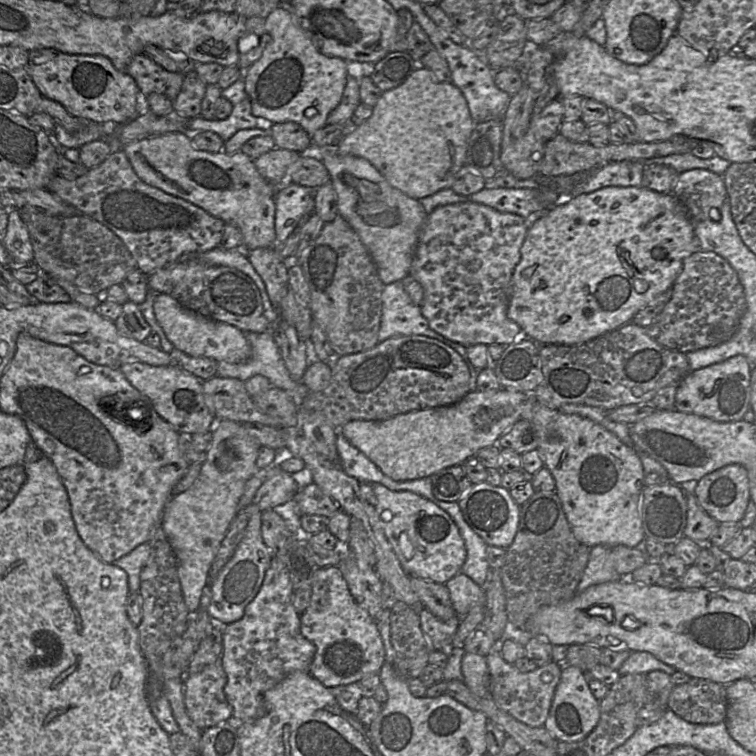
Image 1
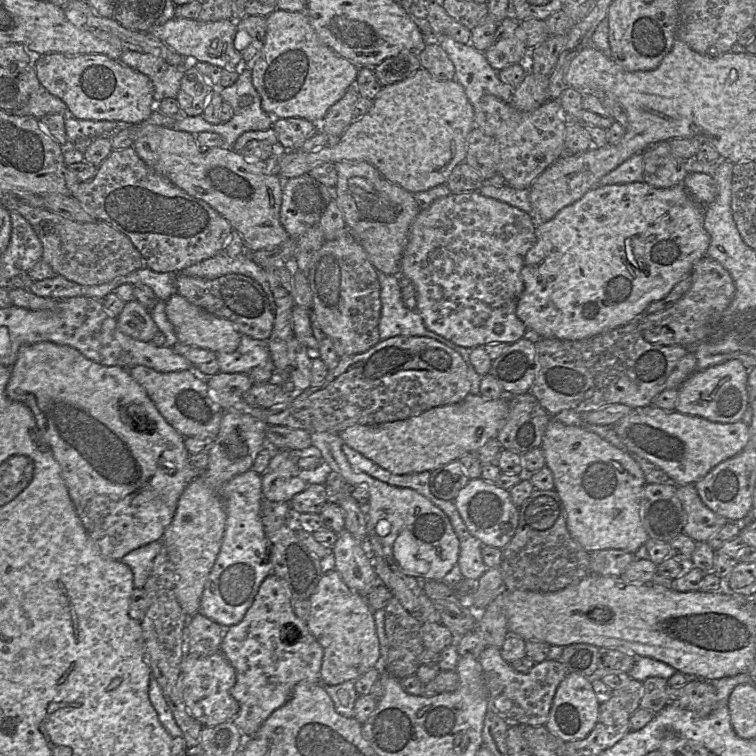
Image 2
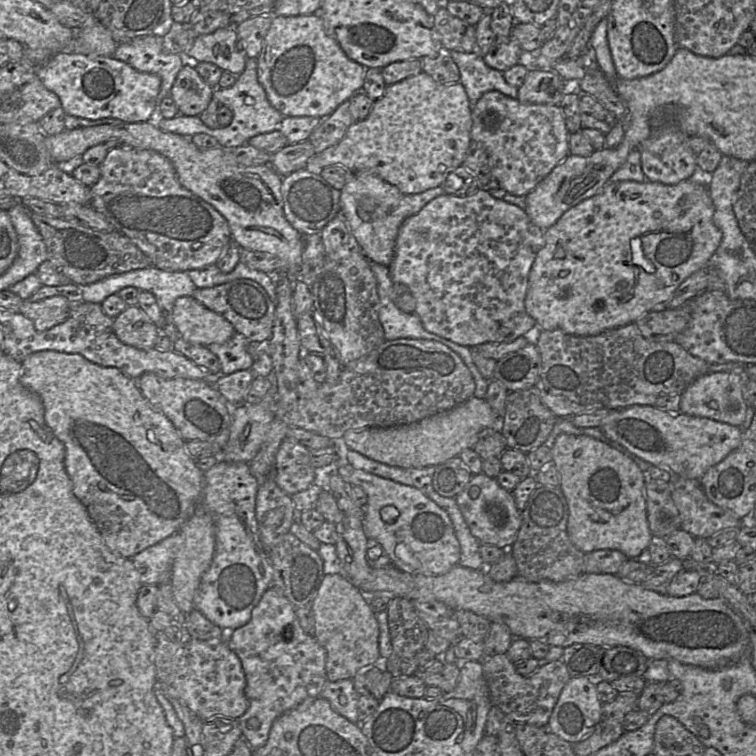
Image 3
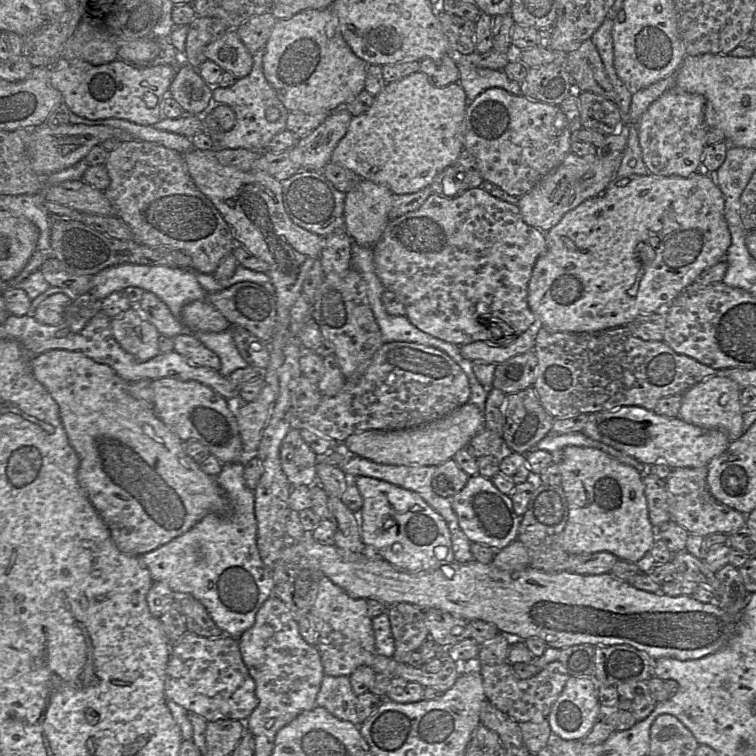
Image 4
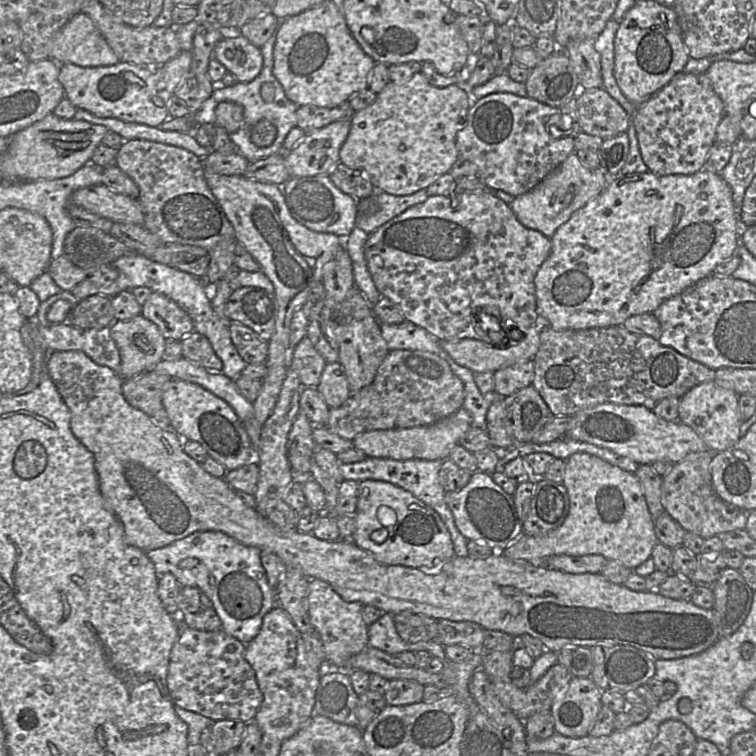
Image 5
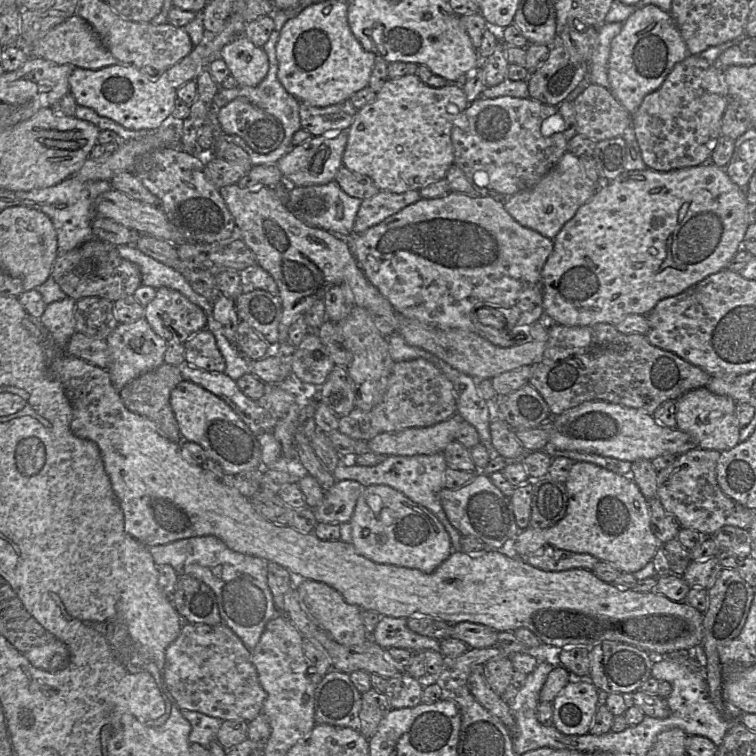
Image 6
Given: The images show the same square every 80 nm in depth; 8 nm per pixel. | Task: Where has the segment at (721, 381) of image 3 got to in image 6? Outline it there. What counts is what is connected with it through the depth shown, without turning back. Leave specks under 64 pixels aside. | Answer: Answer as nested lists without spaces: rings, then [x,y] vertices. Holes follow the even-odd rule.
[[[706,386],[689,391],[676,400],[677,428],[689,435],[693,447],[720,452],[731,449],[740,442],[742,428],[736,418],[736,404],[728,396],[713,394]]]

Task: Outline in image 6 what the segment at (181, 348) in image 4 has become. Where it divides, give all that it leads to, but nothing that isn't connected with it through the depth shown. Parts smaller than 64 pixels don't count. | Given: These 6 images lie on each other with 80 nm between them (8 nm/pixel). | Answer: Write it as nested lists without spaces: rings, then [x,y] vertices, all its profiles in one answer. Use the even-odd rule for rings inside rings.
[[[207,328],[192,335],[183,345],[186,363],[208,372],[225,371],[225,361],[213,334]]]

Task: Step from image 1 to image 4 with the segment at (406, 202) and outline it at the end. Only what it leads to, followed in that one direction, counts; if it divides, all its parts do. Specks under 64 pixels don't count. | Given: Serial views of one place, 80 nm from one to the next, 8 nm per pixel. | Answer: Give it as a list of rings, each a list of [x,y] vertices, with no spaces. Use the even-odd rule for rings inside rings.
[[[363,179],[345,194],[345,231],[354,243],[372,249],[389,220],[393,193],[386,187]]]

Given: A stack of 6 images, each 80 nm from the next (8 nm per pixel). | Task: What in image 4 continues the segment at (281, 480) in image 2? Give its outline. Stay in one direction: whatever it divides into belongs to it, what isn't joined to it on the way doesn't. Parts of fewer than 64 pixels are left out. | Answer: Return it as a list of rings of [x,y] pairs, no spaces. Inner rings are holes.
[[[299,428],[290,429],[283,439],[280,464],[292,487],[317,482],[317,454],[303,440]]]

